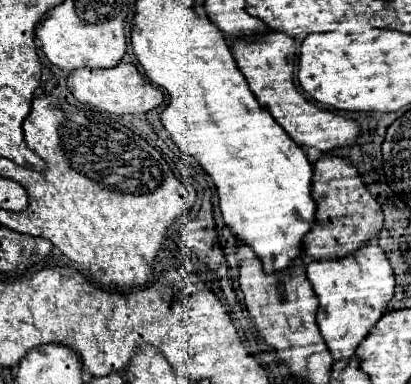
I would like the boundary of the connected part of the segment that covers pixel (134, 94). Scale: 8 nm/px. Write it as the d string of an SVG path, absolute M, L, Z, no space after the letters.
M120 61L116 67L112 69L74 69L68 75L68 89L72 91L72 95L80 101L80 103L88 103L94 105L100 111L108 111L114 115L126 115L126 113L146 113L156 109L158 105L162 105L164 101L164 93L154 87L152 83L148 83L138 69L132 63Z

